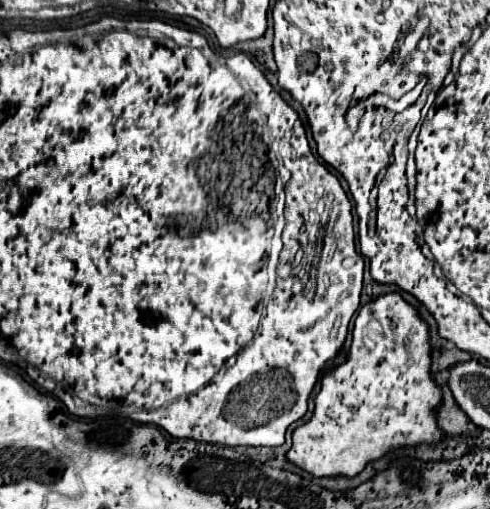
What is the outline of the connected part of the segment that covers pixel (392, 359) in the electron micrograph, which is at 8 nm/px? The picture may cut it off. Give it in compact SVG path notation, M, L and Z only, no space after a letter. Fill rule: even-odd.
M390 291L378 295L374 301L366 303L354 325L354 339L348 349L348 357L342 365L326 367L322 371L322 387L314 397L314 413L310 421L296 427L292 433L292 447L286 453L286 459L296 467L312 473L314 477L356 477L360 475L368 463L382 459L384 455L404 449L416 447L420 443L438 445L448 435L438 425L438 407L442 405L442 387L432 377L432 345L430 345L430 325L420 317L420 311L402 299L400 293ZM378 319L382 325L382 343L374 349L366 349L360 333L362 327L370 321Z

